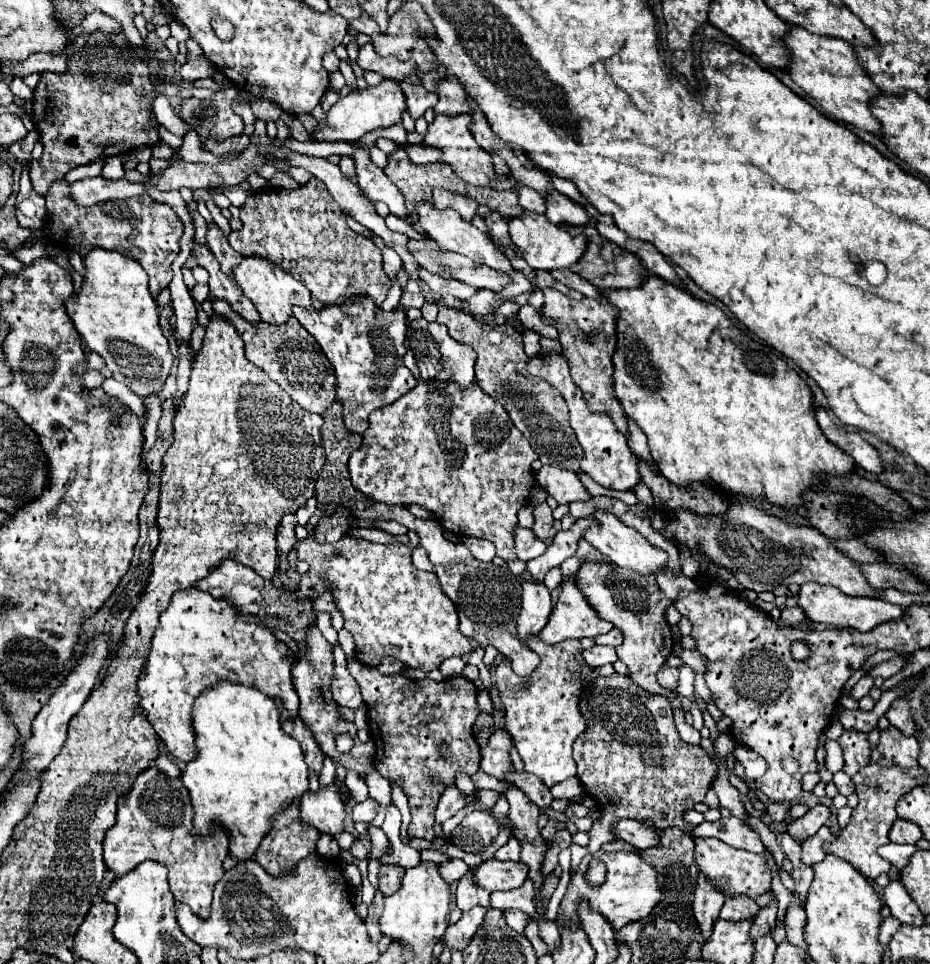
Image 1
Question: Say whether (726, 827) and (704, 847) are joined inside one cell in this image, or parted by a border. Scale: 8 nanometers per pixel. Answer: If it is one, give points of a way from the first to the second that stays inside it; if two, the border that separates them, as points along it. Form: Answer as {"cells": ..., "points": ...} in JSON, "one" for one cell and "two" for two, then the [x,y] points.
{"cells":"two","points":[[694,837],[718,838],[729,844],[729,846],[733,846],[733,848],[748,850],[755,854],[763,854]]}

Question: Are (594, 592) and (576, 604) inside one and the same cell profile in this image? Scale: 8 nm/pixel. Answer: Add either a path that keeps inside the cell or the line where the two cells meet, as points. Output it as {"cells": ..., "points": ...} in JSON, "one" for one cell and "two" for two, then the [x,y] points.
{"cells":"two","points":[[574,575],[577,588],[585,595],[589,606],[592,606],[593,610],[597,611],[599,618],[611,622],[614,627]]}

